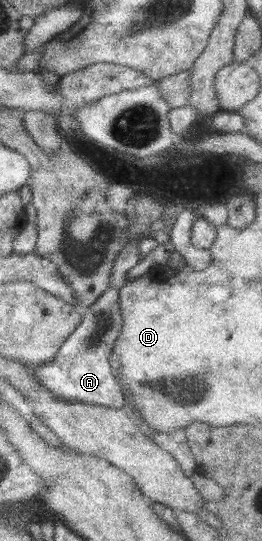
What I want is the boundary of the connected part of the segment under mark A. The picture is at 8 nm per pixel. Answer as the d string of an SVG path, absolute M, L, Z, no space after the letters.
M109 287L88 308L82 310L82 319L79 326L65 339L59 347L54 359L34 367L34 378L40 382L53 397L59 397L61 401L71 403L83 403L83 405L99 405L101 407L122 409L124 406L124 394L115 378L110 363L110 354L114 350L115 341L121 332L123 317L120 311L120 290L117 287Z

